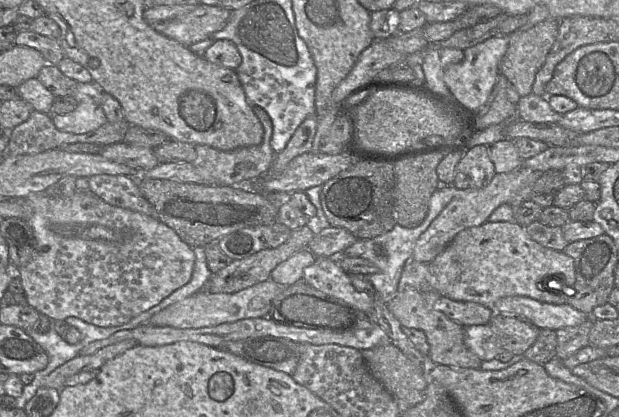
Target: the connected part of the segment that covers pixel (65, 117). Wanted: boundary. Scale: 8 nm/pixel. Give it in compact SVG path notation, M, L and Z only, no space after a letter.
M78 83L72 94L77 101L76 108L67 114L52 116L54 126L62 132L83 134L107 123L101 105L102 92L94 83Z

